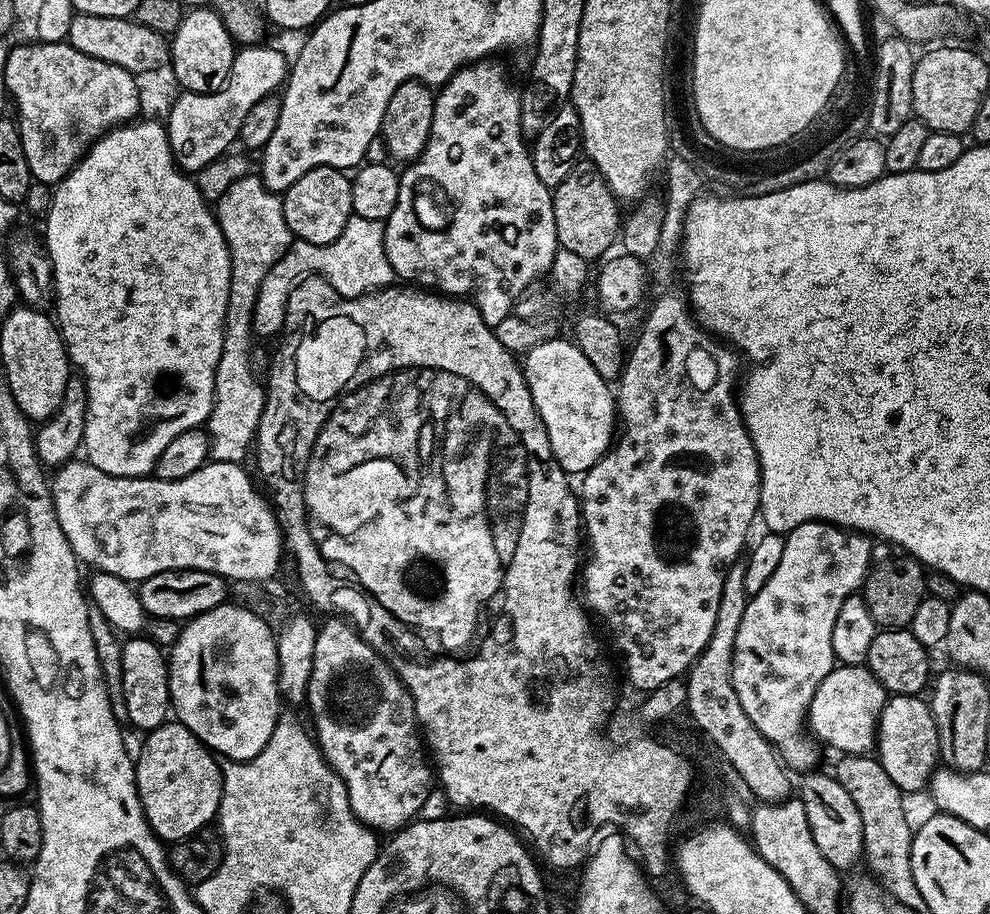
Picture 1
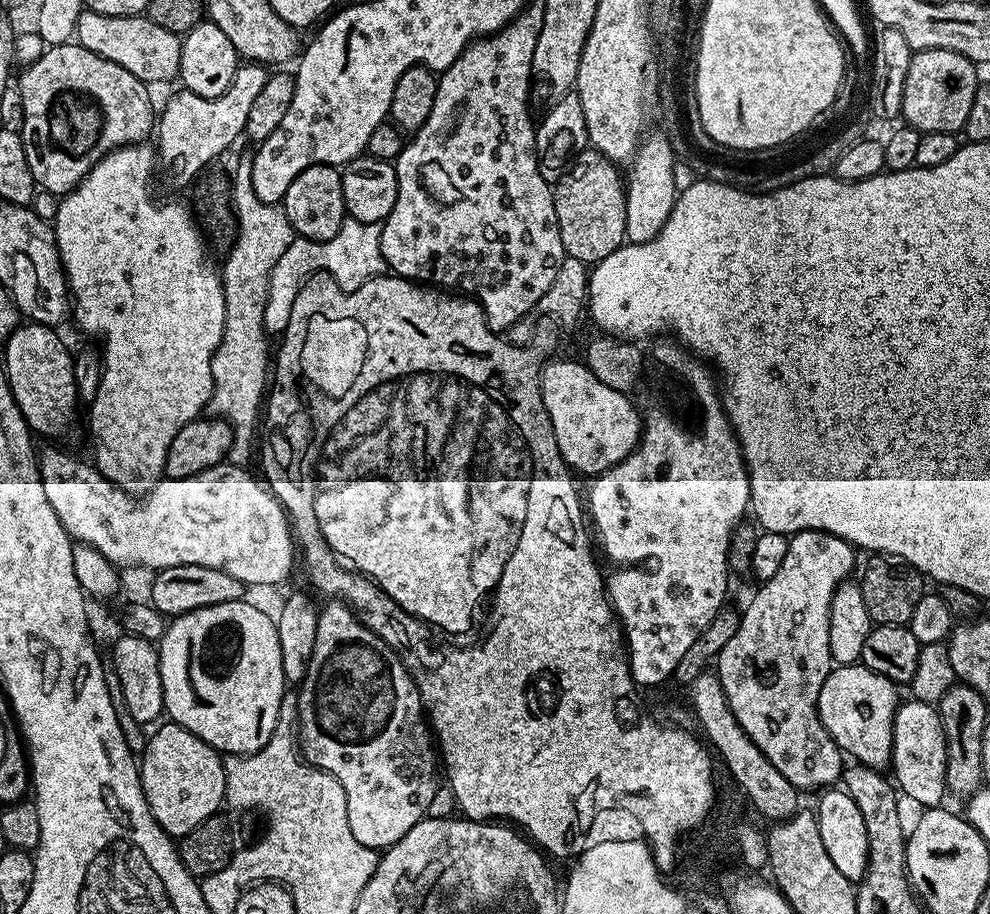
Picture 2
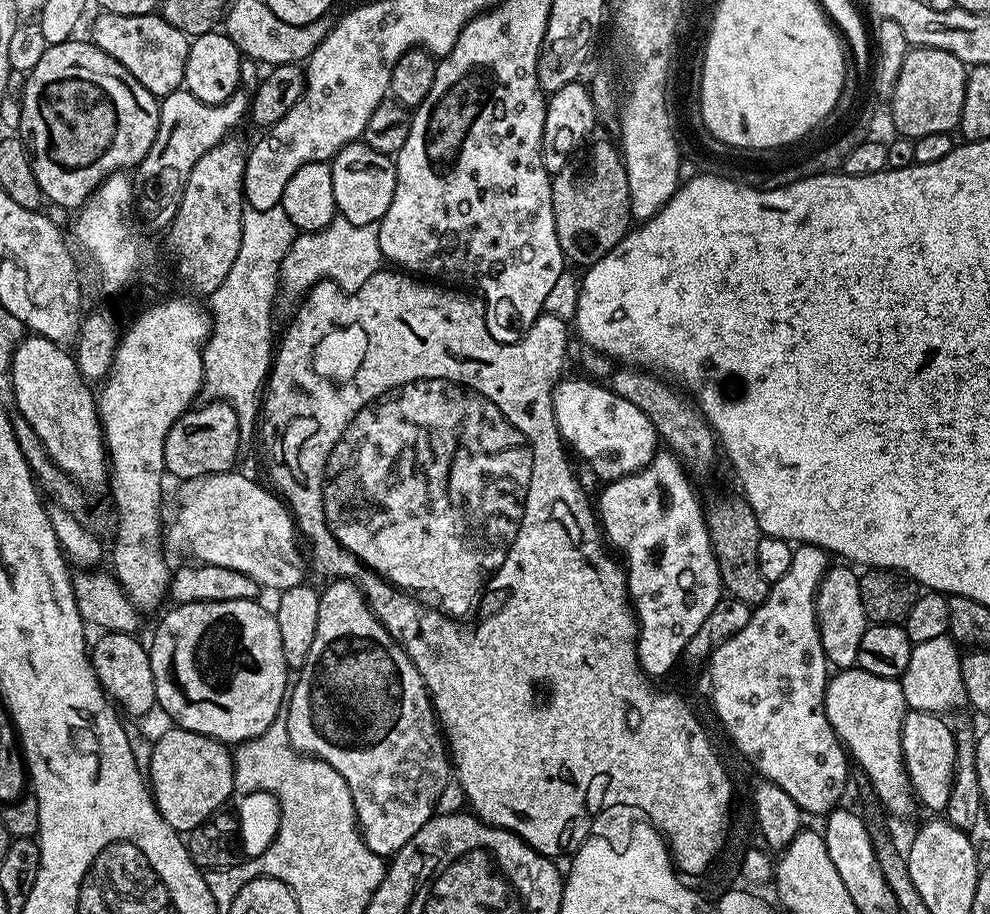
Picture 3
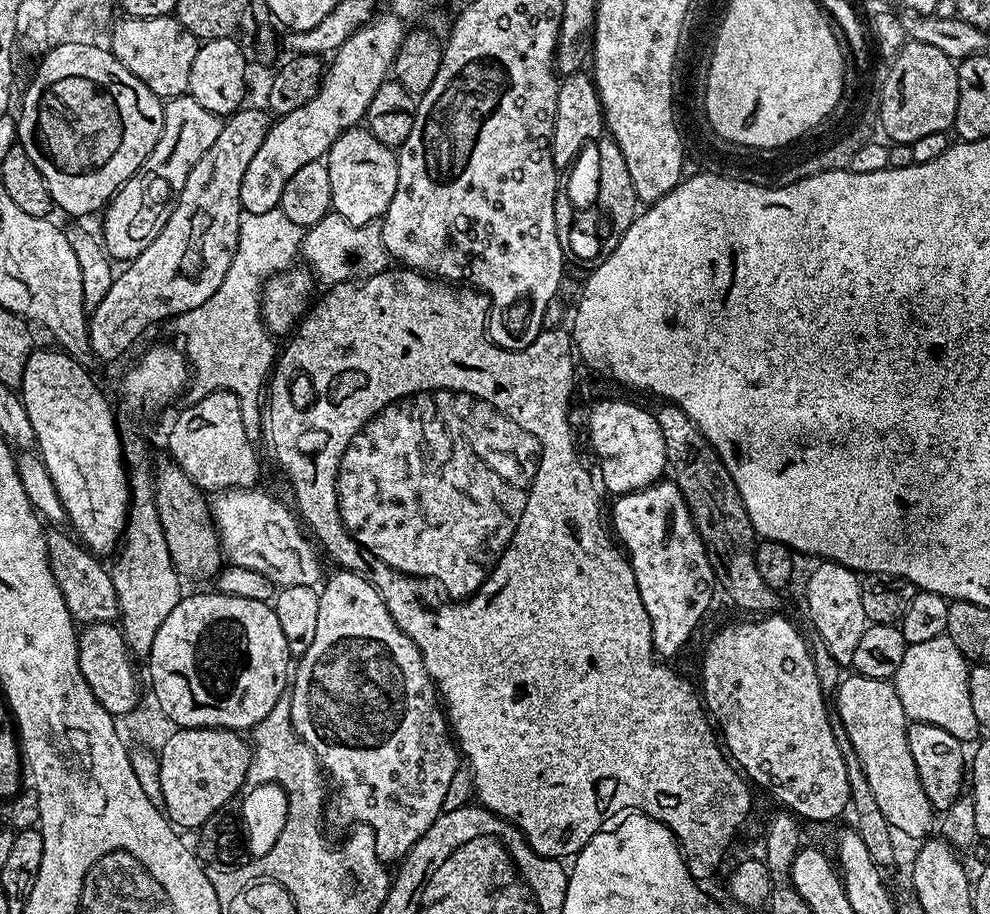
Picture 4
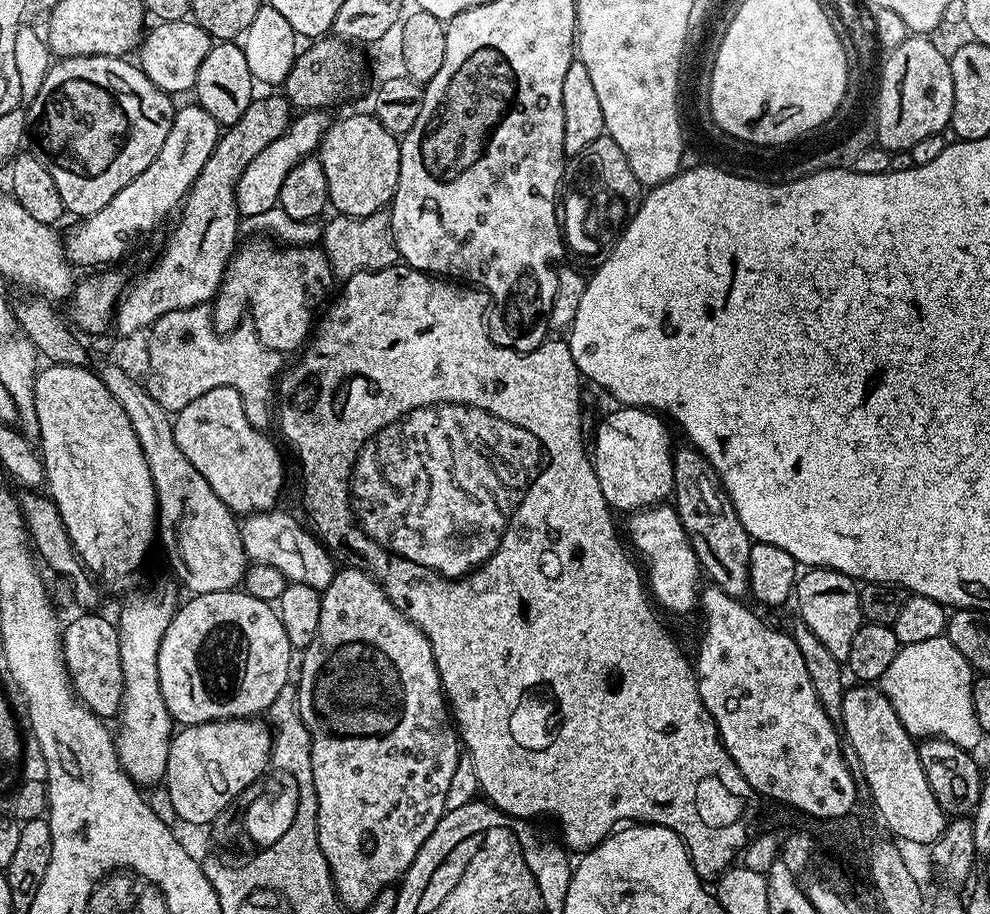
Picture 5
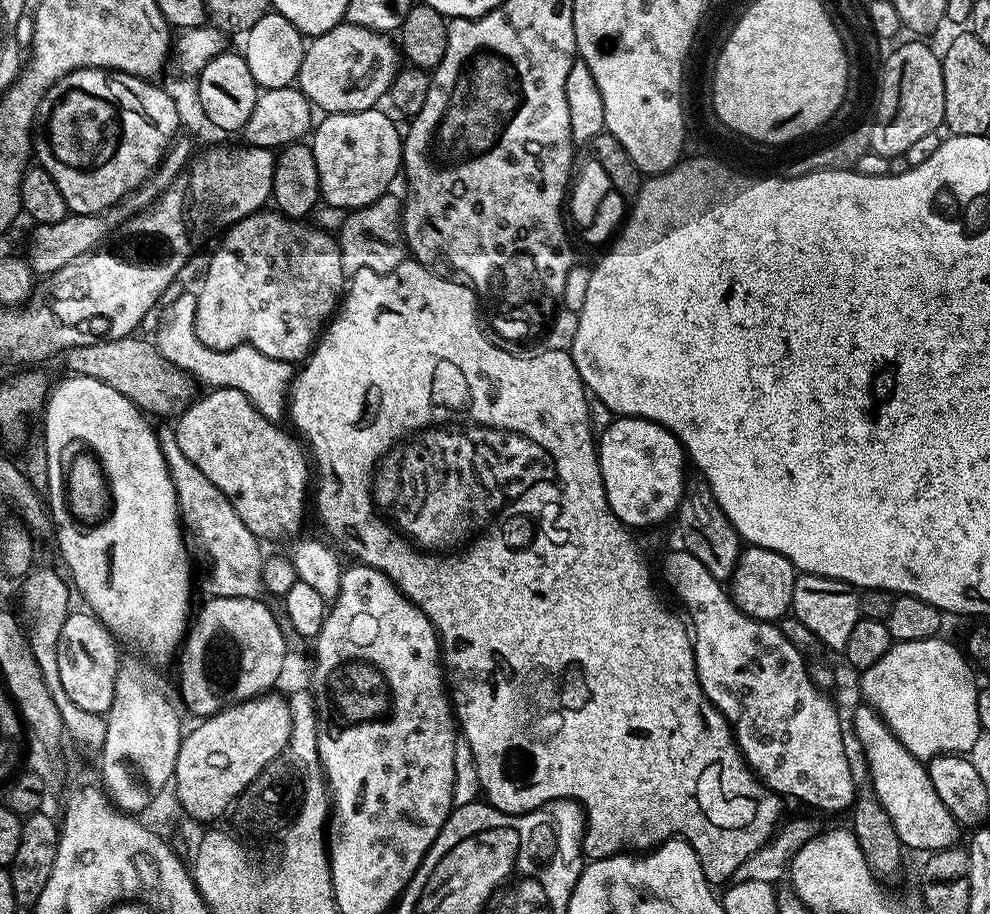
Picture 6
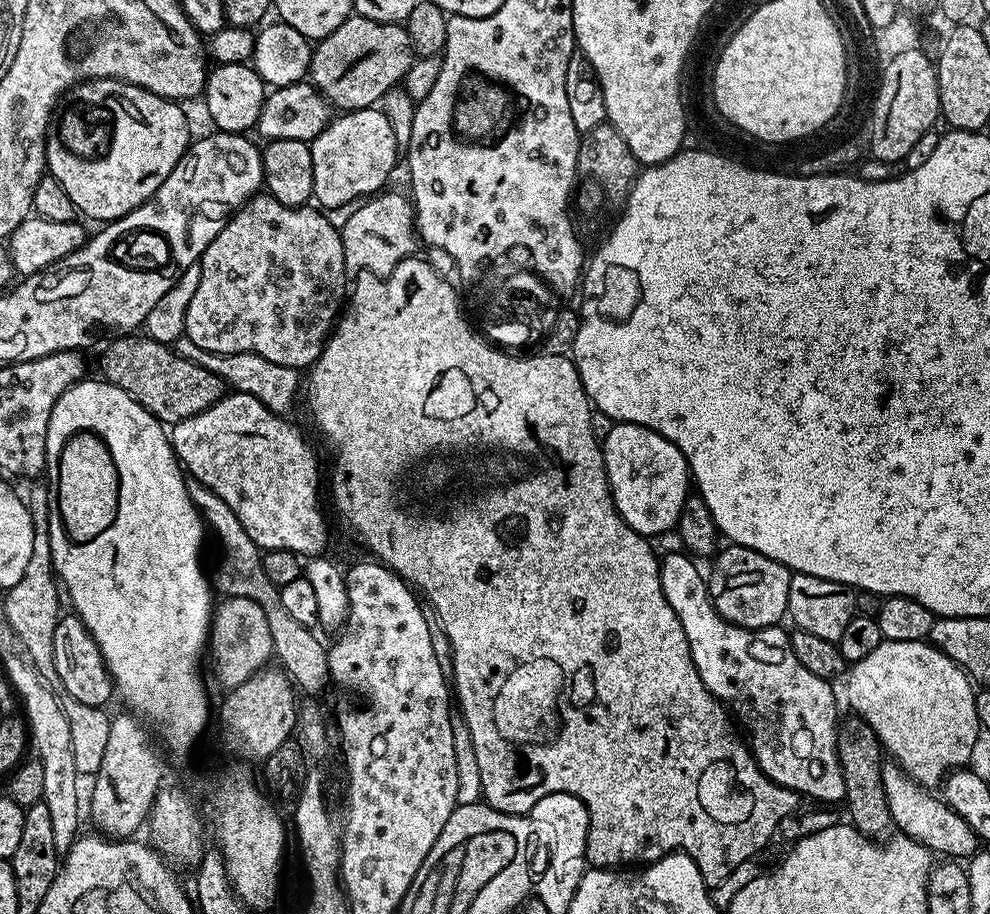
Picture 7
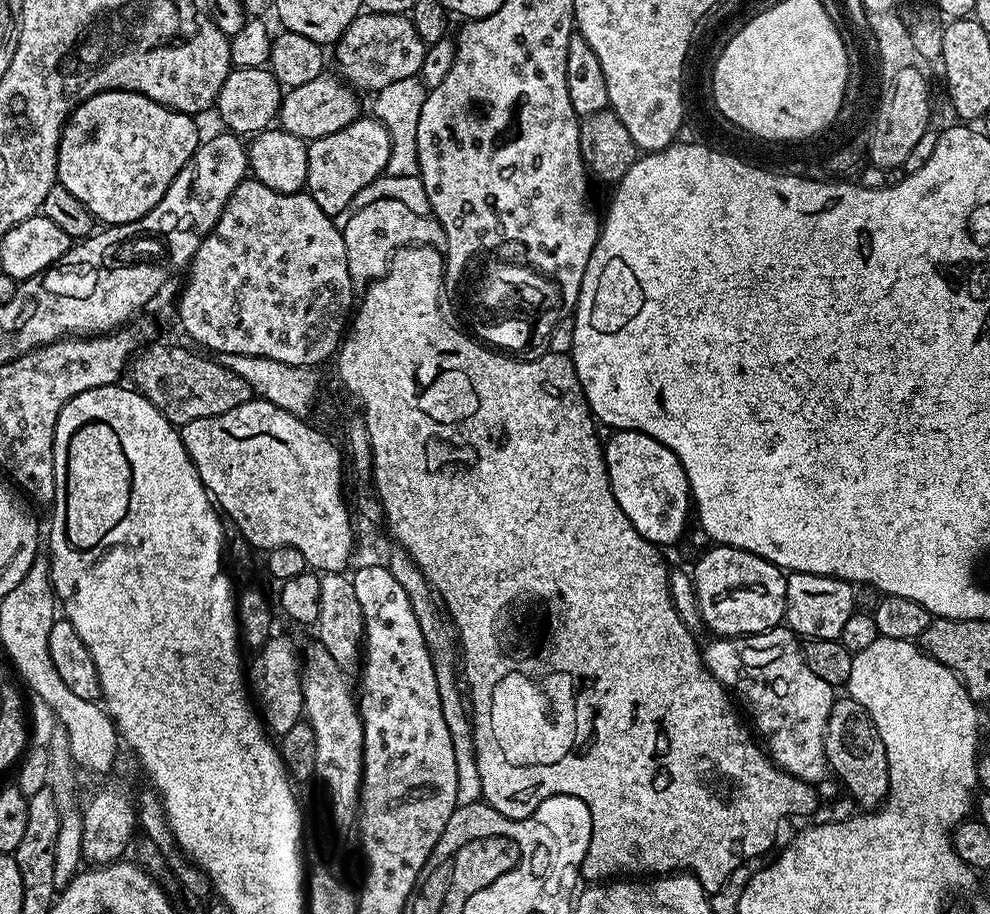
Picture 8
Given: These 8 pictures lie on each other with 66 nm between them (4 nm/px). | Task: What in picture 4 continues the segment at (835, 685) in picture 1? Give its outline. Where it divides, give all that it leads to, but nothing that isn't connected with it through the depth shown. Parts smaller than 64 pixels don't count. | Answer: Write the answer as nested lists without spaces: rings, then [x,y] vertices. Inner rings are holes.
[[[848,674],[836,692],[834,712],[840,715],[838,723],[846,726],[846,734],[850,734],[850,742],[854,742],[862,770],[866,770],[866,782],[870,782],[870,790],[882,814],[886,814],[888,825],[923,841],[931,828],[933,831],[934,809],[930,798],[926,798],[926,790],[922,790],[922,778],[918,778],[918,766],[914,766],[910,754],[910,721],[906,710],[902,710],[902,698],[898,698],[895,683]]]

